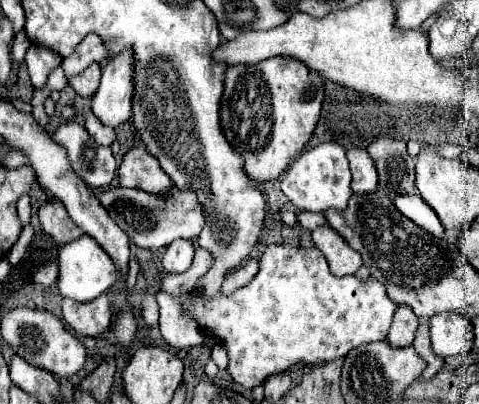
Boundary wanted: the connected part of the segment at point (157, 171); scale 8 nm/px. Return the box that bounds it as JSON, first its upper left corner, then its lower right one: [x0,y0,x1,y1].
[118,143,172,195]

